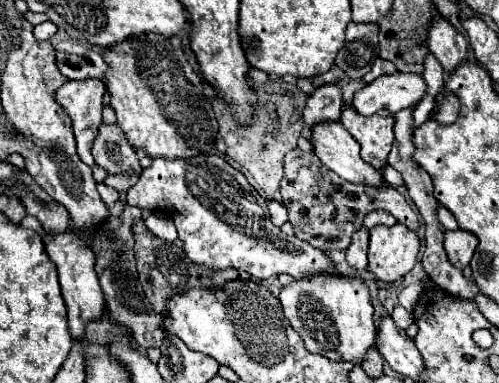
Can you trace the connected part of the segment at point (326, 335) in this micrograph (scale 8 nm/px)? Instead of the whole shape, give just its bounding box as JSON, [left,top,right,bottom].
[278,273,374,365]

